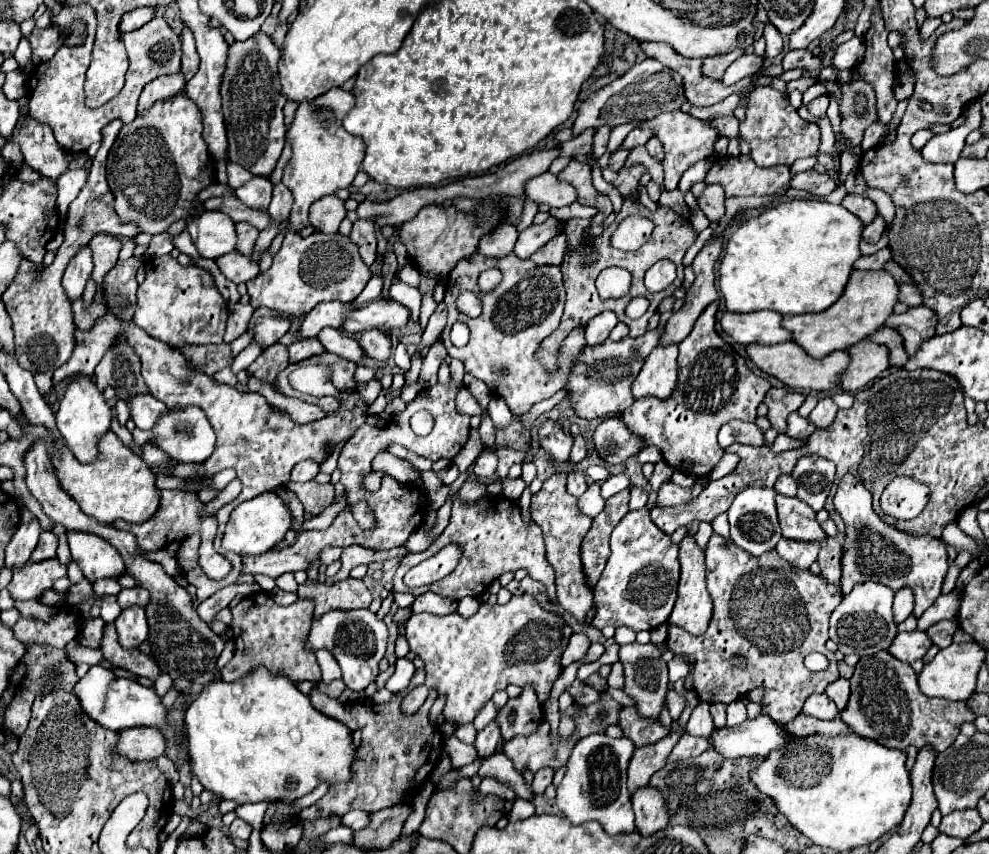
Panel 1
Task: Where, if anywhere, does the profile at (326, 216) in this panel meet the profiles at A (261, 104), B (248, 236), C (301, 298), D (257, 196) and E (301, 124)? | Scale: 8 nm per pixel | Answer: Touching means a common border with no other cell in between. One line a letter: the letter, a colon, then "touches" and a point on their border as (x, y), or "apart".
A: apart
B: apart
C: touches (326, 233)
D: apart
E: touches (313, 202)

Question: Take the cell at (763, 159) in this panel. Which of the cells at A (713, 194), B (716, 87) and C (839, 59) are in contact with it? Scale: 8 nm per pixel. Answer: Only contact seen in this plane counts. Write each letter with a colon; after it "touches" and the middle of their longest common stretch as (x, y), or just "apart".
A: apart
B: touches (750, 97)
C: apart

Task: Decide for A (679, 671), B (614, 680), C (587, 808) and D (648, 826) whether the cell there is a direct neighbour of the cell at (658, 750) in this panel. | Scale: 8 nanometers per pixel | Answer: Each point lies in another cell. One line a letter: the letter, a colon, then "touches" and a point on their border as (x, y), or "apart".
A: apart
B: apart
C: touches (626, 772)
D: touches (639, 787)

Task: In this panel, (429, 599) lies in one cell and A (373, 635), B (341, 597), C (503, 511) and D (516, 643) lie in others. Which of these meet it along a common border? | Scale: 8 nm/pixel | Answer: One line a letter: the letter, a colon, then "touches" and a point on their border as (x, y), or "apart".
A: apart
B: apart
C: touches (444, 596)
D: touches (433, 613)

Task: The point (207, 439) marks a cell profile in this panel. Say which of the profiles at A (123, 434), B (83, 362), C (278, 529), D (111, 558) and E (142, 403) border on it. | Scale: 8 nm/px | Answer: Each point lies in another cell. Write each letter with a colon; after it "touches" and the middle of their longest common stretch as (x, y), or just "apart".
A: touches (133, 441)
B: touches (209, 423)
C: apart
D: apart
E: touches (154, 423)

